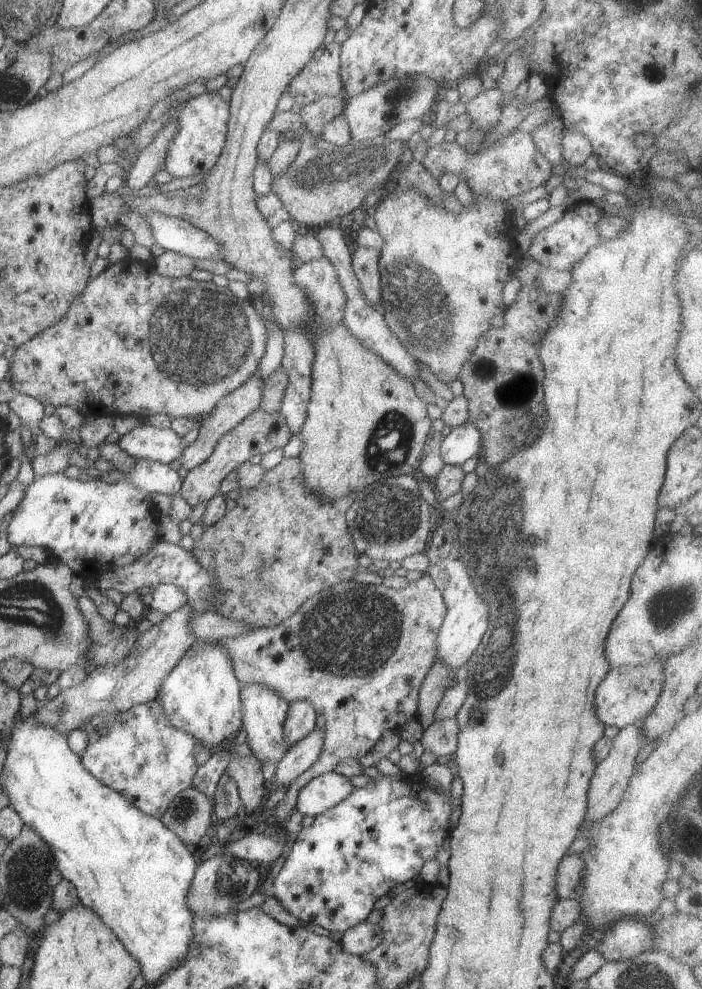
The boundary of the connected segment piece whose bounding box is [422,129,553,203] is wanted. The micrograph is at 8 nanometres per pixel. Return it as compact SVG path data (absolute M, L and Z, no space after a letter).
M515 129L498 138L489 148L478 150L476 153L463 150L456 141L444 141L436 146L430 146L423 158L422 166L435 179L439 180L445 173L454 172L465 178L472 192L492 194L510 203L522 193L540 186L545 187L553 174L553 166L538 150L531 134Z

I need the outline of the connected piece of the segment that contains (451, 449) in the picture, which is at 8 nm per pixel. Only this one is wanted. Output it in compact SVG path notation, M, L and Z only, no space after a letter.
M472 423L453 428L439 444L442 460L445 465L461 466L470 458L478 457L482 443L481 433Z

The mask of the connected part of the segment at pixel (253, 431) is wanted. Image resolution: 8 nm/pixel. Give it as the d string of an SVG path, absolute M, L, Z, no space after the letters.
M260 408L254 410L236 428L220 438L220 442L216 444L216 448L208 460L186 474L178 496L183 498L193 509L198 504L209 502L216 494L219 494L220 484L230 472L237 470L238 466L244 462L257 461L275 448L284 449L292 436L293 433L289 430L288 424L280 412L266 412Z

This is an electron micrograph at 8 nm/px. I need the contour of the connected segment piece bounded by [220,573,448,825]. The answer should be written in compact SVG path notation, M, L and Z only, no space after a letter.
M426 573L420 580L410 583L402 590L393 590L384 585L358 584L351 580L318 592L279 626L256 629L238 638L220 639L232 658L236 679L240 683L256 682L272 686L272 690L278 692L289 704L306 700L314 706L316 714L324 716L326 720L324 747L320 758L290 784L284 800L262 815L257 820L258 823L262 821L282 825L295 812L299 791L312 778L333 772L338 762L346 758L359 761L372 751L384 732L399 730L407 722L417 719L420 686L430 668L437 662L436 636L447 612L442 592Z

